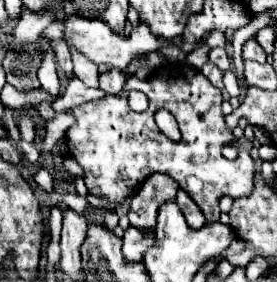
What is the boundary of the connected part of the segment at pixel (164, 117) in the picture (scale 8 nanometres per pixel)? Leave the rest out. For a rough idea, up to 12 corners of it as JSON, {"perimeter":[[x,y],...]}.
{"perimeter":[[161,109],[155,113],[160,130],[178,142],[181,133],[172,114]]}

